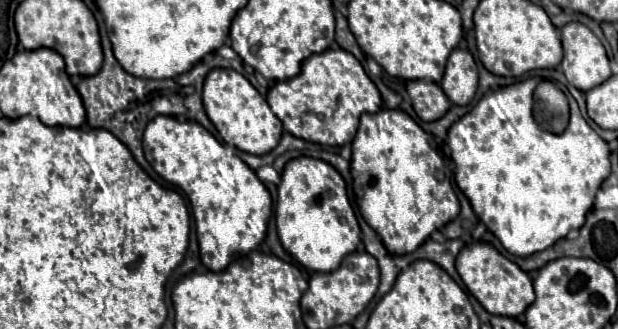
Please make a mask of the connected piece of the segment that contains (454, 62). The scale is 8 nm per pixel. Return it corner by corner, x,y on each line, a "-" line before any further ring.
453,49
445,73
441,79
441,89
455,105
467,105
477,91
477,65
467,49

